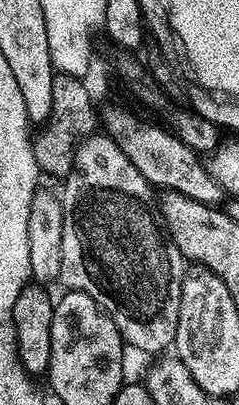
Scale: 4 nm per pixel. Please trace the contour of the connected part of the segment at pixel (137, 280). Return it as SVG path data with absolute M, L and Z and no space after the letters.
M92 136L84 139L75 147L75 168L62 183L62 186L64 185L63 190L61 189L63 235L61 236L61 272L59 273L58 281L60 283L64 282L64 287L67 290L84 290L89 296L93 296L93 300L97 300L100 308L111 317L113 324L117 324L119 335L121 335L128 347L136 346L137 349L144 350L147 354L159 356L166 351L163 350L166 346L167 349L174 347L175 333L177 332L177 316L181 312L182 284L184 279L187 278L189 270L185 265L183 253L173 249L173 243L163 225L163 213L159 211L156 187L148 184L145 176L141 176L141 172L137 172L137 168L133 168L129 156L125 156L125 152L121 152L121 148L115 141L109 136L99 137Z

